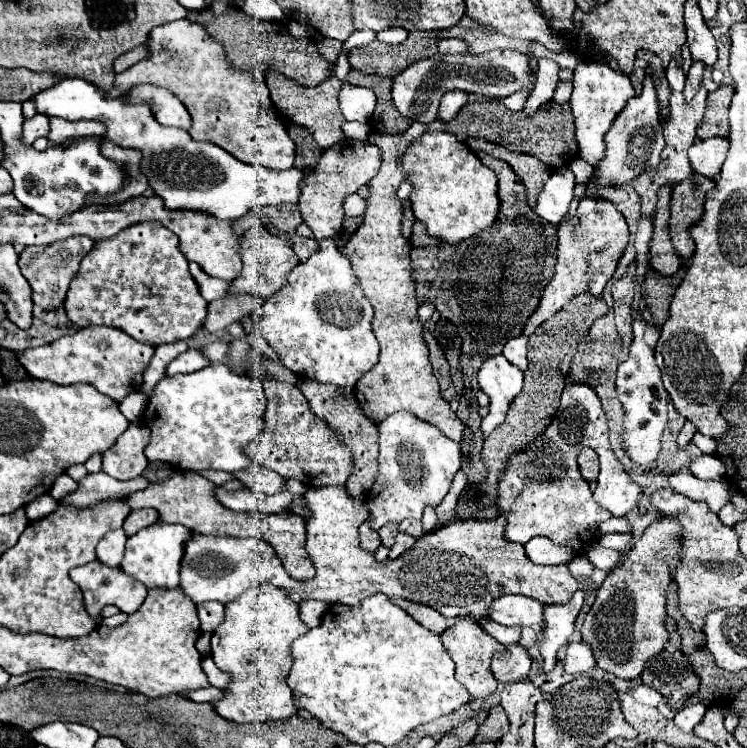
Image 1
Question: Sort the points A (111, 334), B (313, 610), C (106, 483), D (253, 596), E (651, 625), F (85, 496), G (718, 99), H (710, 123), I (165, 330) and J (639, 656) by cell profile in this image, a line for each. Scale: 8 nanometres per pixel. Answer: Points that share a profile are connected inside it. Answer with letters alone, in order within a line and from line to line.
A
B
C F
D
E J
G H
I

